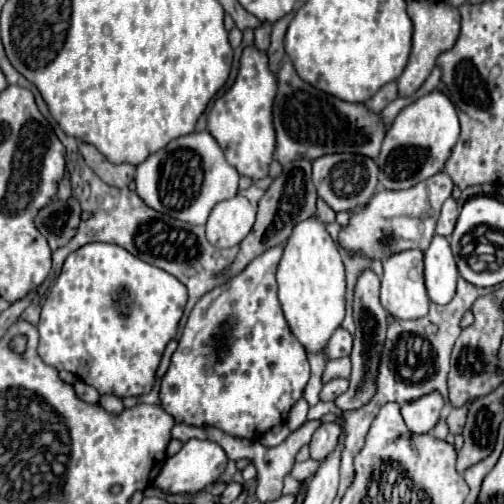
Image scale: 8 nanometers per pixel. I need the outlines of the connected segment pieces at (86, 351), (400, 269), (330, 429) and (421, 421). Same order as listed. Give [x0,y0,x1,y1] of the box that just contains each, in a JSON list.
[[38,243,186,397],[380,249,430,319],[310,423,342,461],[402,393,444,435]]

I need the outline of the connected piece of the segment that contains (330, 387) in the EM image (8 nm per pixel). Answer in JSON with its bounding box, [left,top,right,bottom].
[320,377,348,401]

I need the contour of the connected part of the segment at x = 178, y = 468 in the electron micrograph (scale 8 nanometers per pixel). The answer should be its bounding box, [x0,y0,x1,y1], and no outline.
[154,439,228,493]

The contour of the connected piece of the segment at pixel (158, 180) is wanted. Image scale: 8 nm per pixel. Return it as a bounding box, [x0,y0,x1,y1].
[136,131,238,225]

